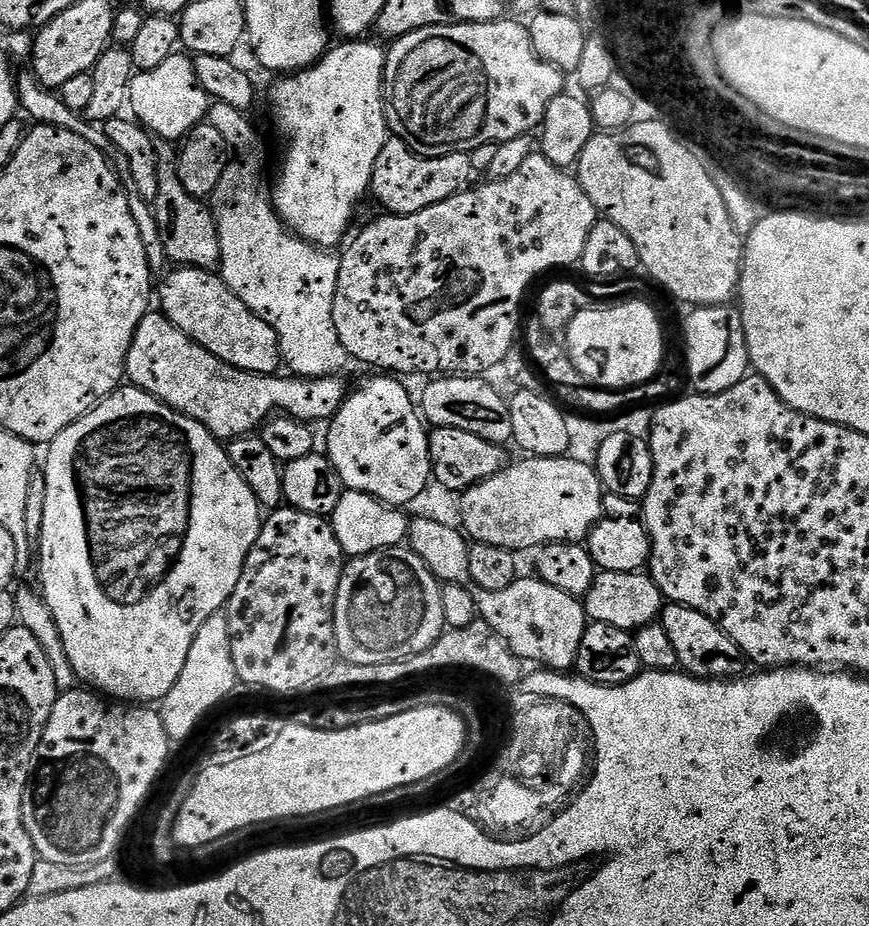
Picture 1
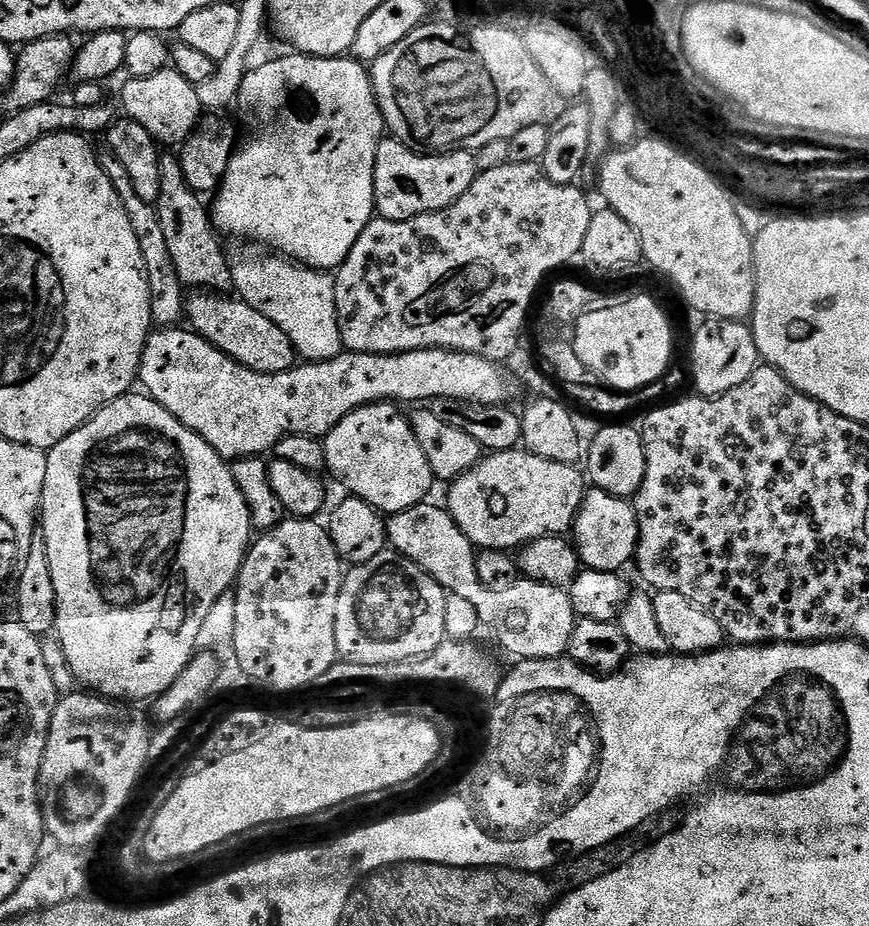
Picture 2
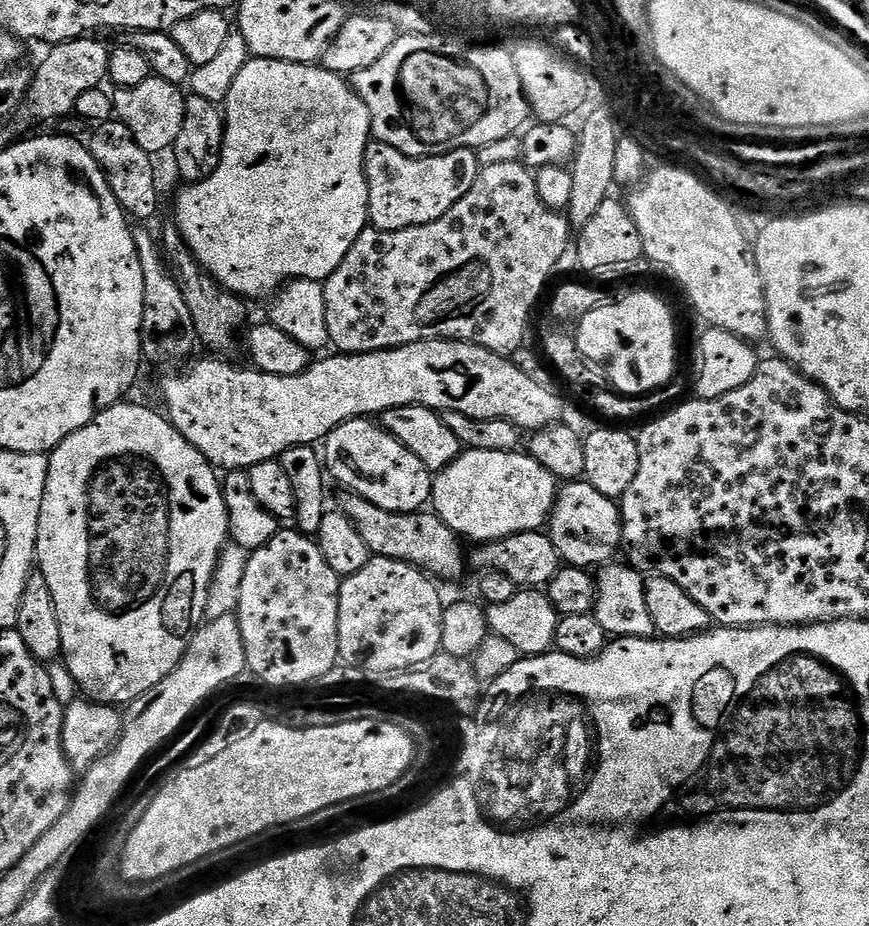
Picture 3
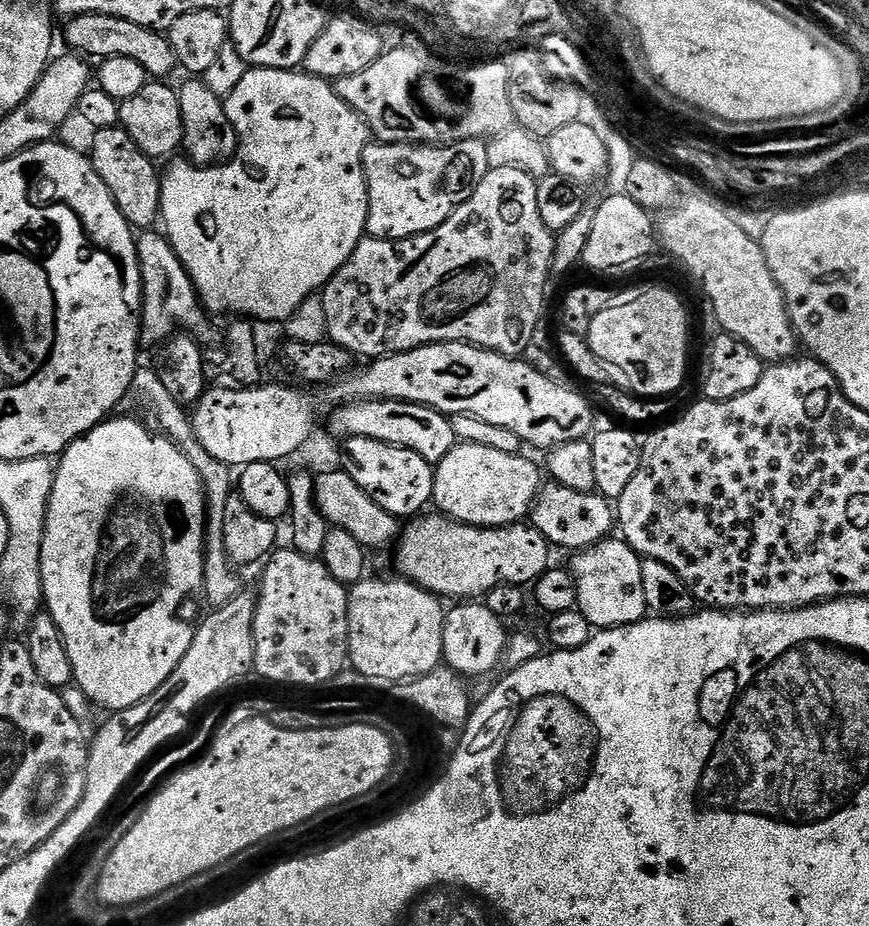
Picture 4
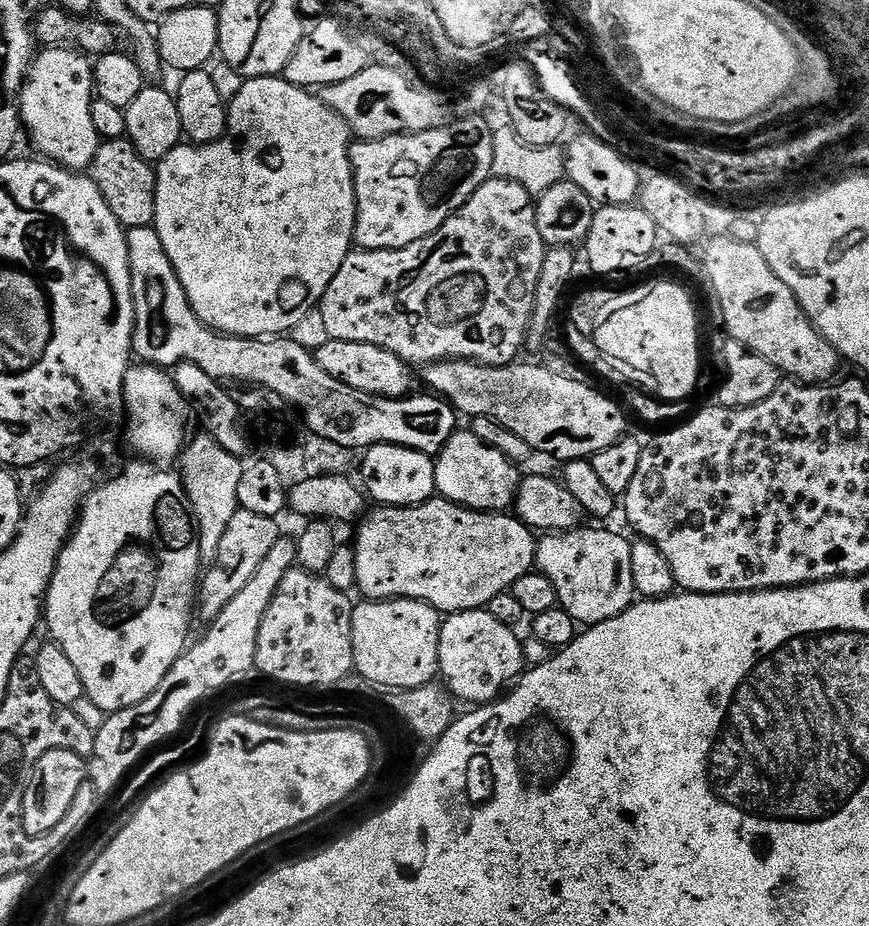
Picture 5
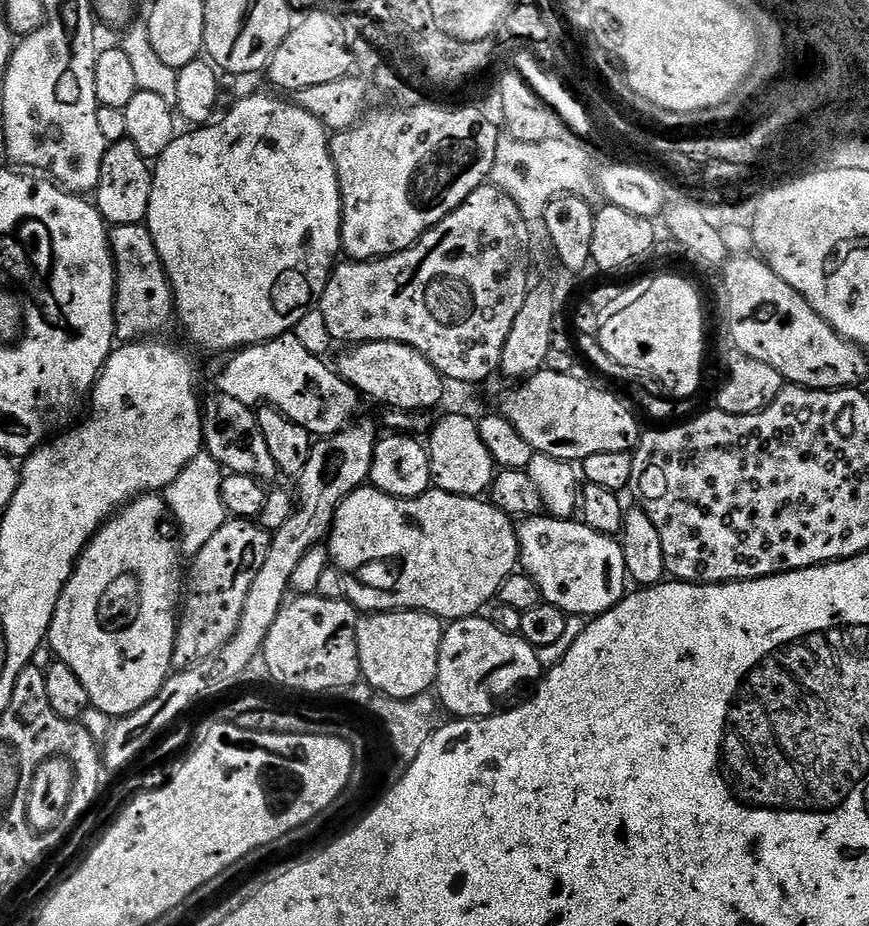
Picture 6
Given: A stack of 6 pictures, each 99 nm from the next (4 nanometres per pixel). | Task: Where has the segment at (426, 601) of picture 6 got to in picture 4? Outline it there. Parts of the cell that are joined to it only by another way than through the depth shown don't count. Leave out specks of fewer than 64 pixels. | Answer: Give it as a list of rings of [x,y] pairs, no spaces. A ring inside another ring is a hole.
[[[421,514],[409,519],[403,525],[394,544],[394,549],[396,548],[395,571],[405,580],[412,581],[413,584],[424,588],[437,598],[449,596],[452,602],[464,602],[469,598],[483,598],[491,588],[496,588],[500,584],[528,586],[550,567],[548,540],[527,523],[505,524],[502,528],[475,528],[469,524],[449,520],[443,514],[428,515]]]

